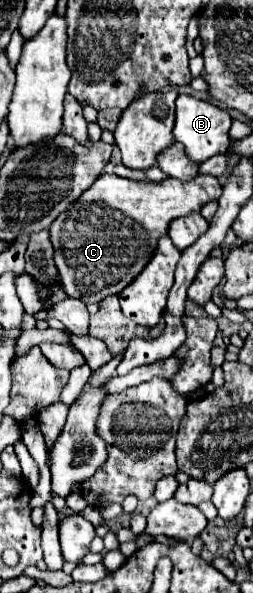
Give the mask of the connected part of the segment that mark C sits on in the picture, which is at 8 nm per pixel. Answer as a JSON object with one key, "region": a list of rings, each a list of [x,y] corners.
{"region":[[[102,173],[50,227],[54,261],[66,295],[84,303],[100,303],[110,295],[118,295],[148,265],[158,239],[168,233],[168,225],[178,217],[200,211],[210,201],[218,201],[220,193],[220,181],[202,173],[186,183],[178,179],[136,183],[114,173]]]}

